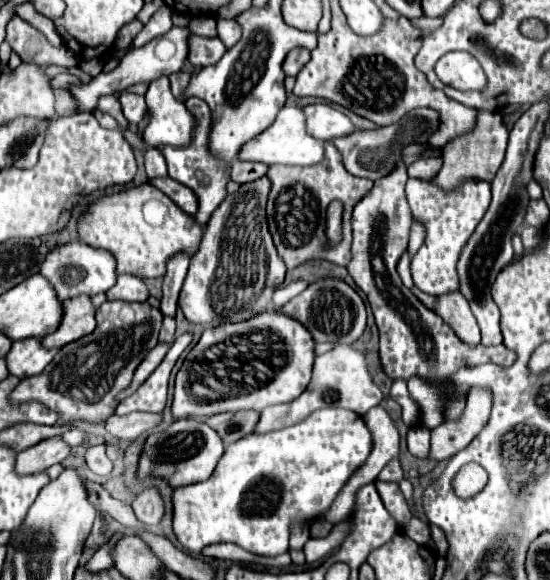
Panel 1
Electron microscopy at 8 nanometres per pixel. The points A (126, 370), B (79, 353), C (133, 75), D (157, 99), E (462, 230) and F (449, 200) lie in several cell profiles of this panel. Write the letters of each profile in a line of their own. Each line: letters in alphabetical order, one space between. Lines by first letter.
A B
C
D
E F

